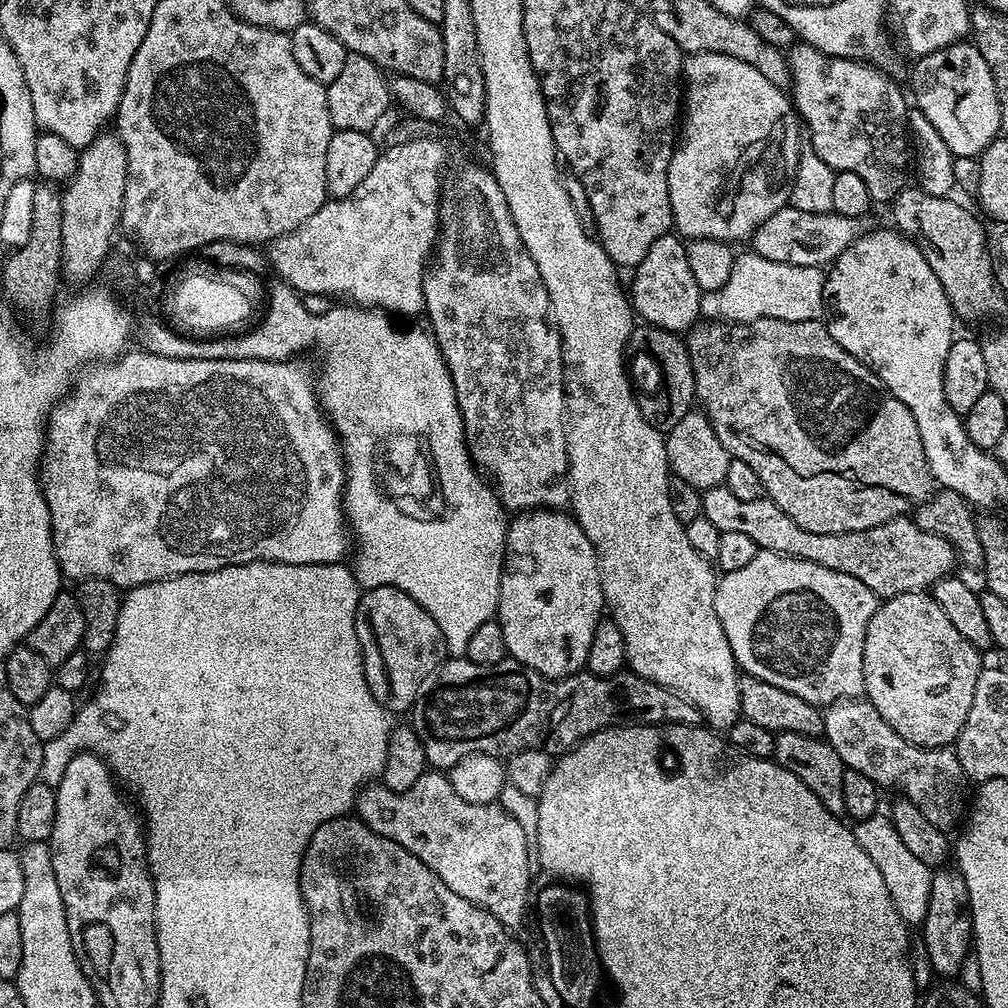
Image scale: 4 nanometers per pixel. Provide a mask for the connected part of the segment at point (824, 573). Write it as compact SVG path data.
M757 551L753 560L747 566L742 566L742 570L723 573L716 581L716 613L722 622L726 642L730 642L730 650L734 654L739 671L754 678L762 678L762 682L770 682L770 686L782 686L782 690L790 690L790 694L798 694L798 698L806 698L806 702L817 706L829 706L842 699L864 696L866 626L877 607L877 595L864 586L858 578L827 569L826 566L816 565L814 562L799 560L798 557L780 556L777 552Z

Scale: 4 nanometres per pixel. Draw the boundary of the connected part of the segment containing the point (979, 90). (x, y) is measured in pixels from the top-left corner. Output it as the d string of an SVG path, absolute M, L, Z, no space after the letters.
M971 42L951 44L928 56L919 57L915 64L912 92L910 88L915 111L921 112L930 126L942 134L953 157L979 157L1001 135L1002 129L992 71L990 66L986 66L976 45Z

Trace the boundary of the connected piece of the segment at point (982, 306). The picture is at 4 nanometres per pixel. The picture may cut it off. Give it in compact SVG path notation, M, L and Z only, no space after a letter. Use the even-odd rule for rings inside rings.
M905 186L890 202L892 220L901 233L918 238L918 243L926 262L930 262L930 270L938 274L938 282L942 282L942 290L946 290L946 298L952 304L953 313L964 320L988 320L996 316L1004 308L1004 292L996 285L996 272L992 269L994 256L990 251L990 240L984 237L984 228L959 204L948 196L925 196L918 186Z

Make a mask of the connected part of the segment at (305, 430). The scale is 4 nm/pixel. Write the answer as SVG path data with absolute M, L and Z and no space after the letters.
M128 350L115 362L100 362L77 375L68 395L52 407L46 425L46 439L44 442L44 458L40 461L40 487L44 489L46 506L50 510L52 519L52 544L56 548L56 561L60 563L61 573L73 582L81 580L105 580L116 585L121 590L137 588L150 582L169 580L172 576L181 576L187 572L209 572L235 564L249 564L255 560L269 560L275 564L338 564L345 559L344 551L350 548L350 532L346 527L346 509L342 503L344 499L344 478L346 469L339 439L328 423L318 399L318 388L314 383L314 376L307 372L302 365L291 360L179 360L166 358L153 352L143 350Z

